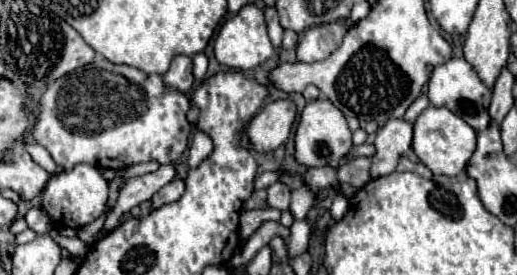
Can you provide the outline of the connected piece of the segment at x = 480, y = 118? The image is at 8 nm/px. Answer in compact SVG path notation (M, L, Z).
M451 58L449 62L437 66L427 86L429 86L427 96L433 106L449 108L453 114L461 116L475 132L483 132L491 124L491 116L487 112L491 102L491 90L481 82L475 68L465 58Z

